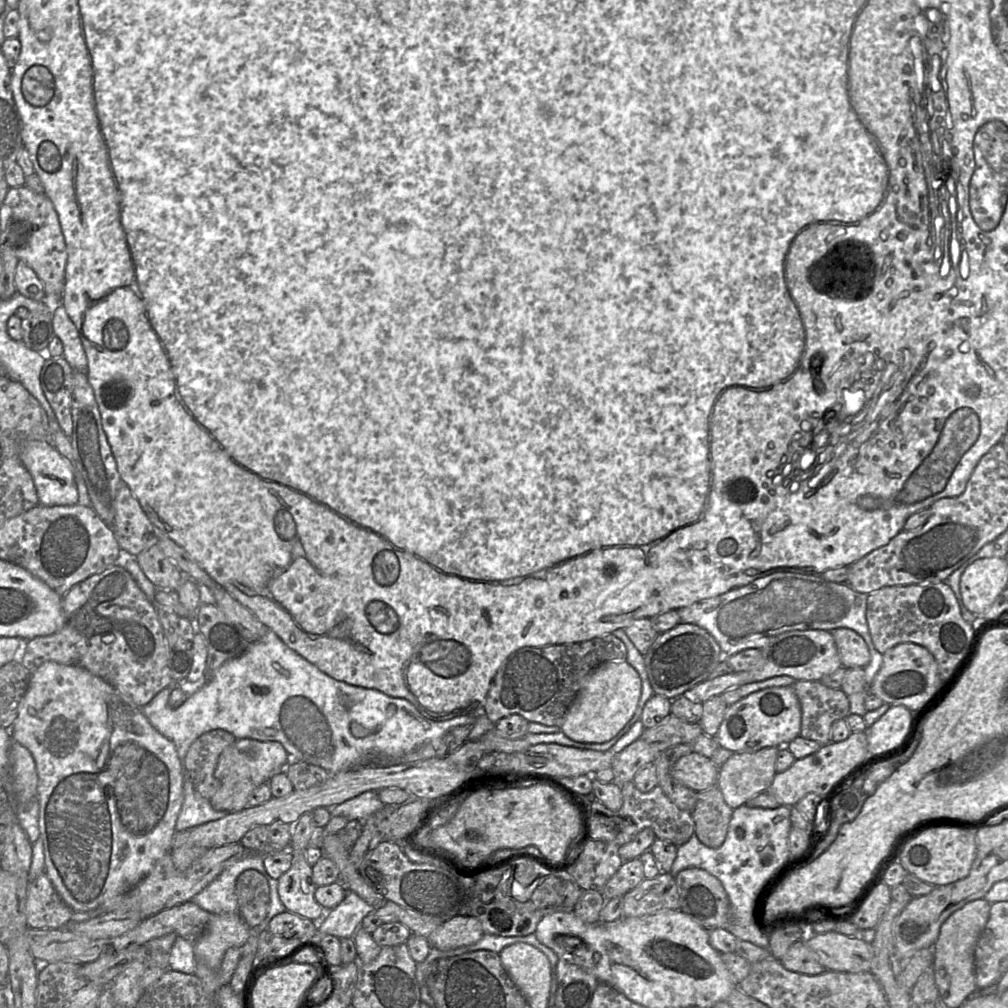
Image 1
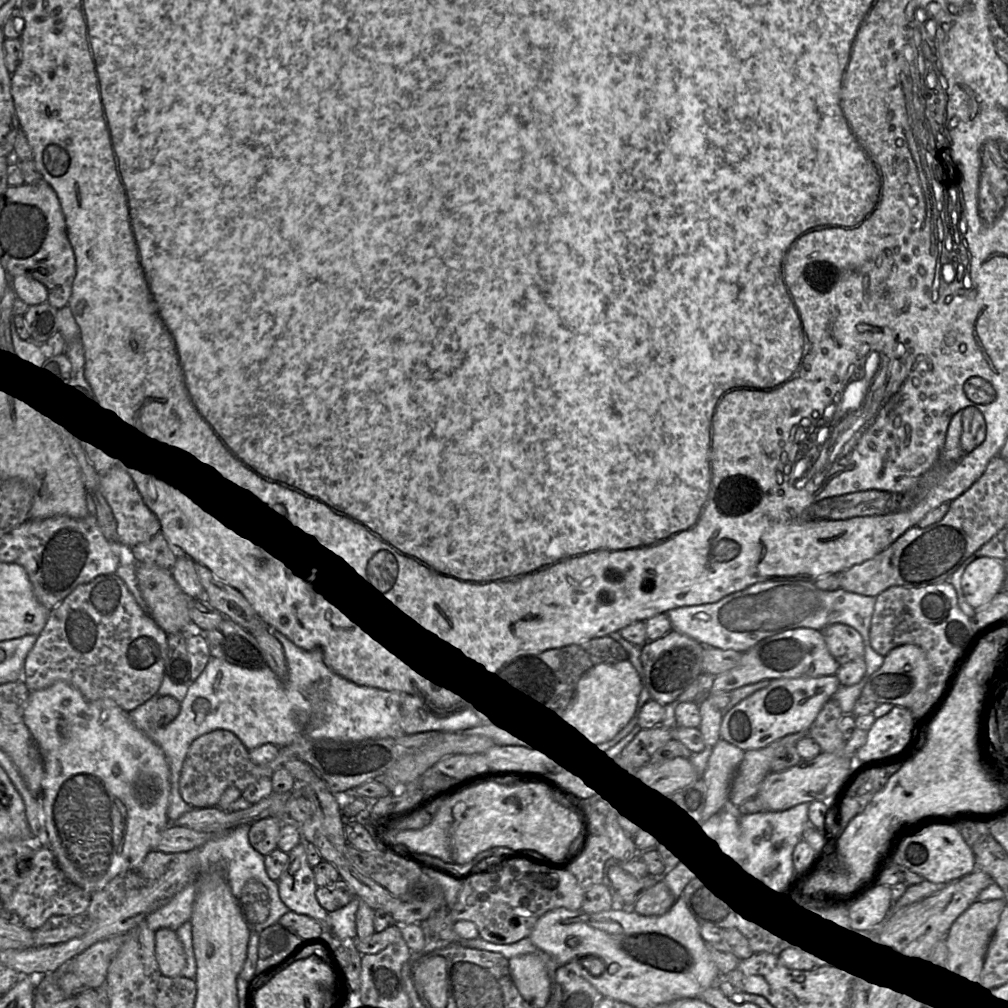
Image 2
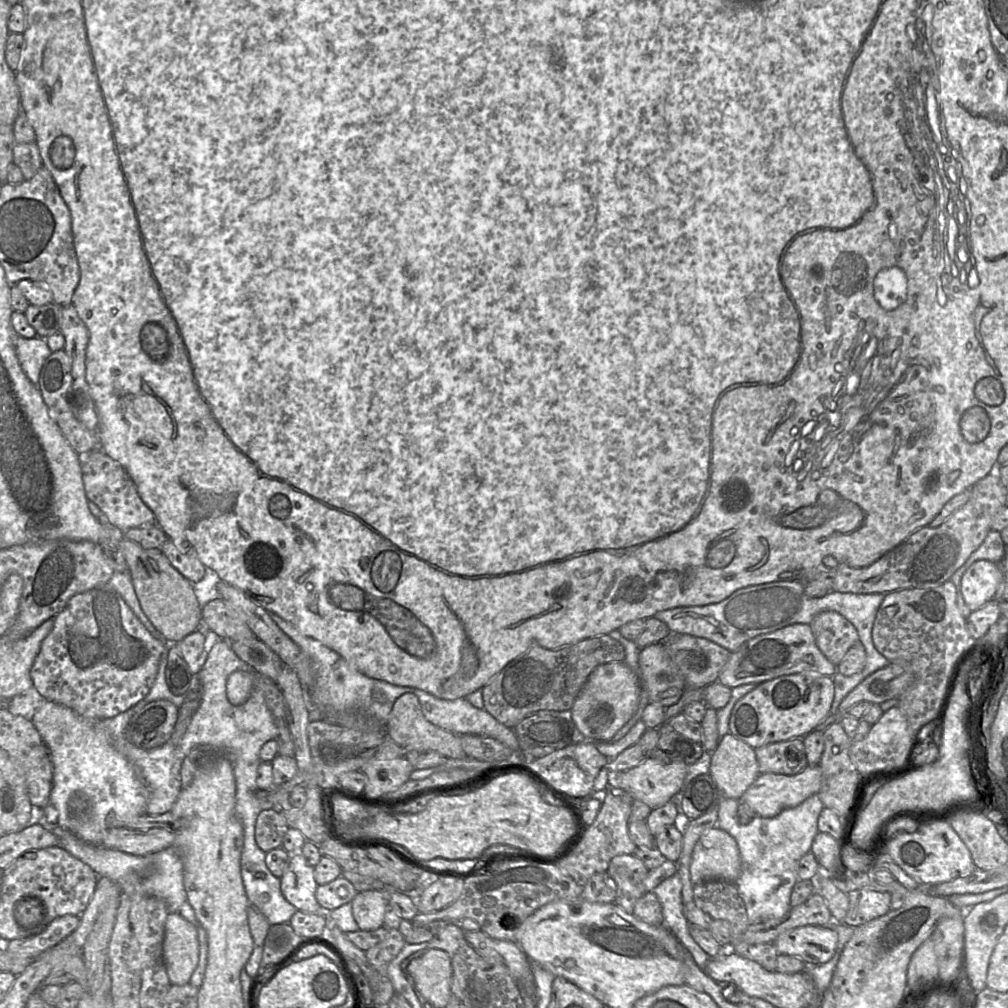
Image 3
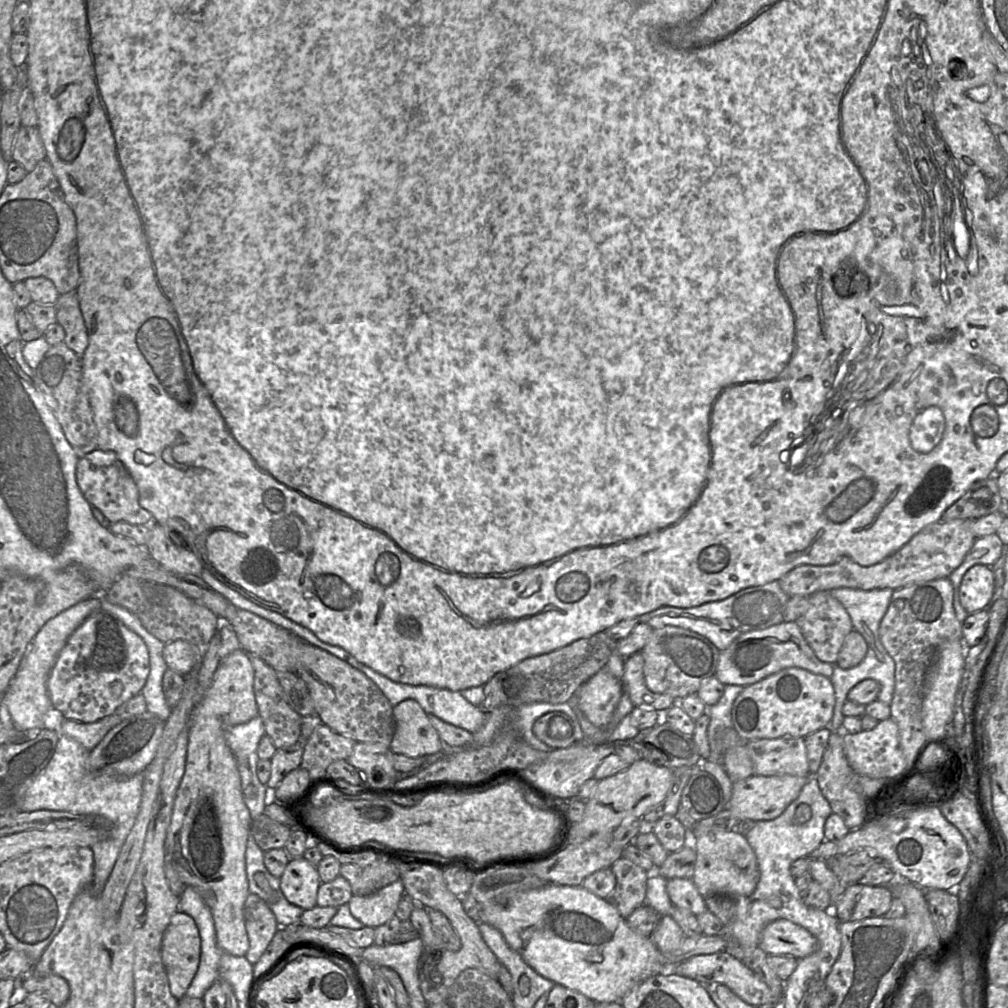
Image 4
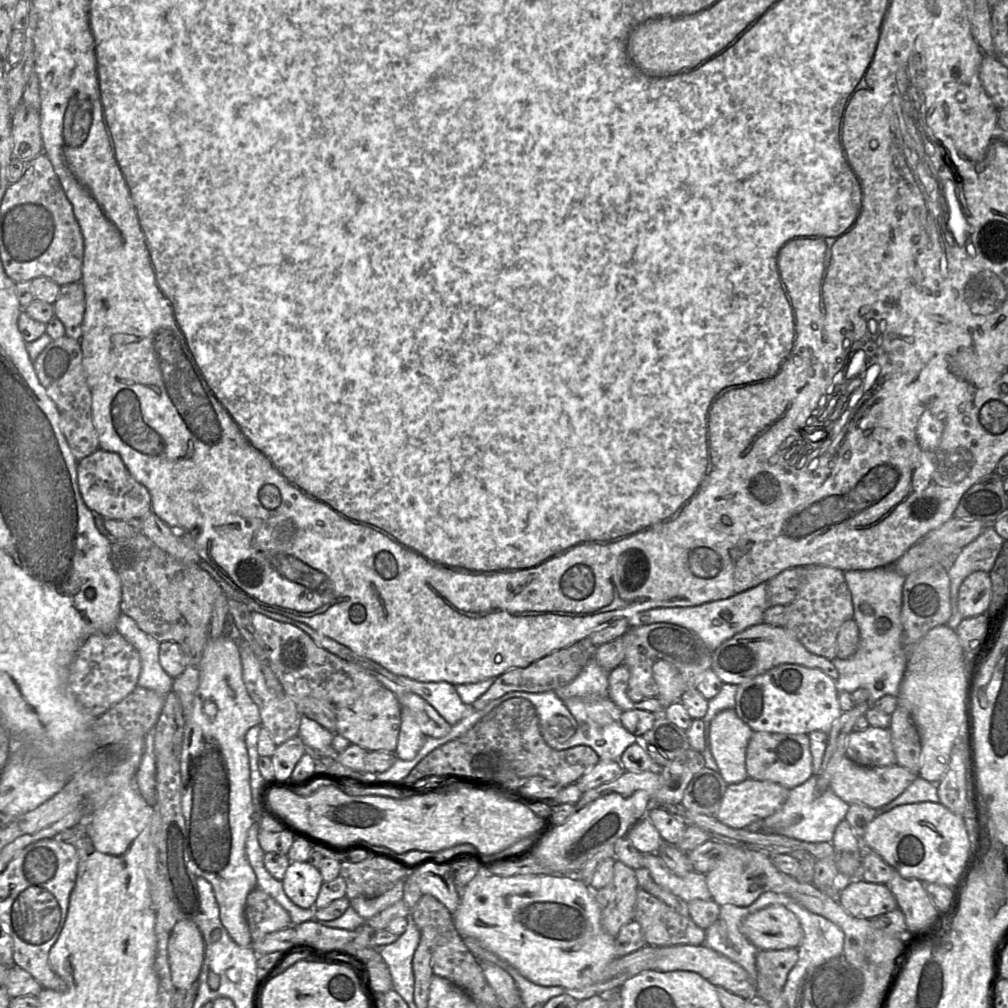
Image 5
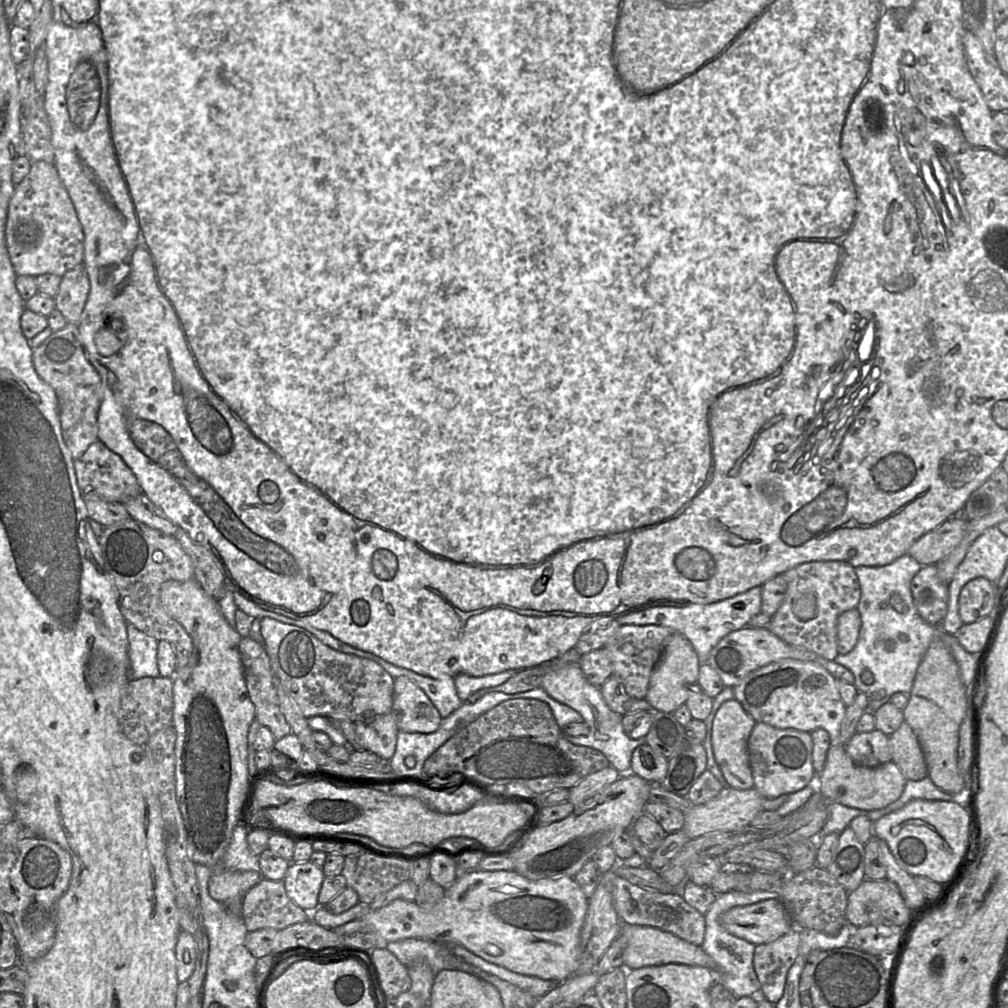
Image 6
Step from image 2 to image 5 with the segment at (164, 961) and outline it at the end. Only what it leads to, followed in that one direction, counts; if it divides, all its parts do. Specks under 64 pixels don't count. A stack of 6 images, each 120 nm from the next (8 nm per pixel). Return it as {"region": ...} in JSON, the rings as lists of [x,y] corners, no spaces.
{"region":[[[178,920],[171,930],[168,963],[175,989],[188,989],[197,982],[204,958],[204,940],[191,920]]]}

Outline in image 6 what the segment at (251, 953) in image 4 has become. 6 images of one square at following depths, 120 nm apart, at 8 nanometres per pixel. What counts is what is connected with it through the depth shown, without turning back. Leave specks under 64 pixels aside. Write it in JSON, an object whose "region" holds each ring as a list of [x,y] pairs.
{"region":[[[262,878],[242,899],[242,917],[249,932],[264,928],[282,930],[310,920],[310,913],[289,898],[283,880]]]}

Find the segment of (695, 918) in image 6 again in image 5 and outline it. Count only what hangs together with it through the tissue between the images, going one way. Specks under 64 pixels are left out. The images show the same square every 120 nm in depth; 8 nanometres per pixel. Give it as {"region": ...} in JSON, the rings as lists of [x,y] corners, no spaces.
{"region":[[[640,887],[637,890],[634,920],[640,924],[647,944],[652,946],[700,946],[705,943],[706,930],[697,926],[691,917],[680,915]]]}

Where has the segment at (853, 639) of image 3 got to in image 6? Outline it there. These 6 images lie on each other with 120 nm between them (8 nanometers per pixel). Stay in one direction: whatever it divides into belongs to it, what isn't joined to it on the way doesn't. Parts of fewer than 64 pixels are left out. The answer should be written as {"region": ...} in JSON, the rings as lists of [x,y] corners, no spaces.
{"region":[[[812,561],[783,574],[787,591],[768,629],[784,642],[834,660],[838,653],[837,620],[841,613],[857,608],[861,589],[853,566],[842,561]]]}

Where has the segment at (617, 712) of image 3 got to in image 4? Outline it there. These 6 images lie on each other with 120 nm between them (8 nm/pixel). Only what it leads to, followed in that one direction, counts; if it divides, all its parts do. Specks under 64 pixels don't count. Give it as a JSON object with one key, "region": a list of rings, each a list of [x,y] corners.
{"region":[[[604,667],[577,689],[577,707],[593,725],[607,728],[622,693],[621,680]]]}

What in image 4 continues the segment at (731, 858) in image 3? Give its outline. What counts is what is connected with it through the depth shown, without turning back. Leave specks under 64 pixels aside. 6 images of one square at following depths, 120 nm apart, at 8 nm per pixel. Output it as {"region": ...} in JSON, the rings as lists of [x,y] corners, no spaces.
{"region":[[[735,830],[711,831],[694,838],[693,847],[696,851],[696,862],[691,880],[704,898],[711,895],[737,898],[754,892],[760,872],[755,852],[745,836]]]}

